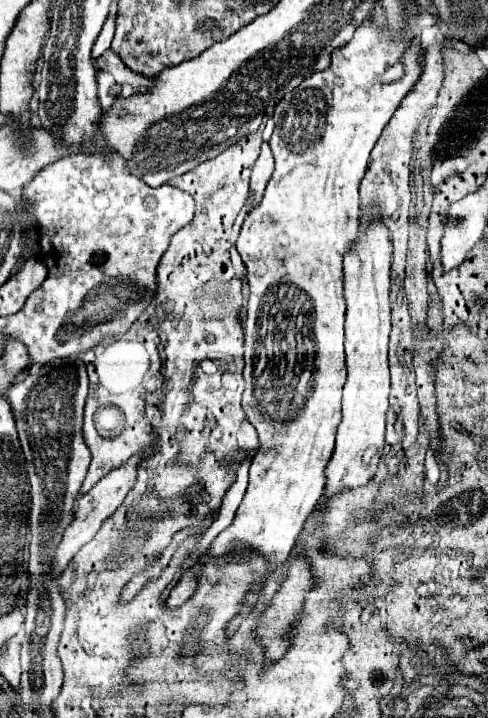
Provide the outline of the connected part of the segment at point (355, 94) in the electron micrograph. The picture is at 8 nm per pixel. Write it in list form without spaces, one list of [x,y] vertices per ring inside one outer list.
[[[417,8],[413,10],[413,14],[409,14],[409,26],[405,28],[403,36],[399,40],[391,40],[387,36],[381,36],[379,26],[373,20],[363,22],[351,42],[347,42],[345,48],[335,50],[335,54],[331,56],[331,66],[327,70],[315,72],[313,76],[305,78],[301,82],[301,86],[297,86],[295,90],[291,90],[289,94],[285,94],[281,98],[281,102],[275,106],[273,112],[273,120],[275,120],[275,130],[269,138],[269,146],[273,150],[275,156],[275,170],[271,180],[267,182],[263,200],[259,206],[255,206],[251,210],[251,214],[247,216],[239,240],[237,240],[237,252],[241,254],[245,266],[247,266],[247,286],[249,286],[249,302],[247,302],[247,318],[245,318],[245,370],[243,370],[243,378],[245,378],[245,392],[243,392],[243,410],[249,418],[249,422],[257,428],[259,434],[259,444],[263,446],[263,450],[253,458],[251,468],[249,468],[249,486],[245,492],[245,498],[241,502],[241,506],[237,508],[235,520],[231,522],[229,528],[225,528],[209,546],[205,558],[201,558],[201,562],[193,568],[189,568],[183,578],[179,580],[179,584],[171,590],[169,598],[167,598],[167,608],[179,608],[183,606],[189,598],[193,598],[193,594],[199,588],[199,580],[205,576],[205,564],[213,564],[215,568],[227,568],[231,564],[241,564],[243,562],[243,550],[247,548],[247,552],[251,556],[261,556],[267,566],[271,568],[271,572],[275,572],[281,564],[287,562],[287,556],[291,552],[291,546],[295,544],[303,522],[307,520],[307,516],[313,512],[315,502],[319,500],[319,494],[323,492],[323,470],[331,458],[331,450],[335,446],[335,430],[339,426],[339,418],[341,418],[341,392],[347,380],[347,364],[345,364],[345,278],[343,278],[343,250],[347,248],[347,242],[351,242],[351,238],[355,238],[357,234],[357,218],[359,218],[359,184],[363,180],[363,174],[367,170],[367,162],[369,162],[369,152],[373,150],[377,138],[381,136],[385,124],[391,120],[395,108],[399,106],[399,102],[405,98],[405,94],[415,86],[419,72],[421,72],[421,56],[419,56],[419,34],[425,26],[433,26],[437,22],[435,14],[429,12],[419,12]]]

